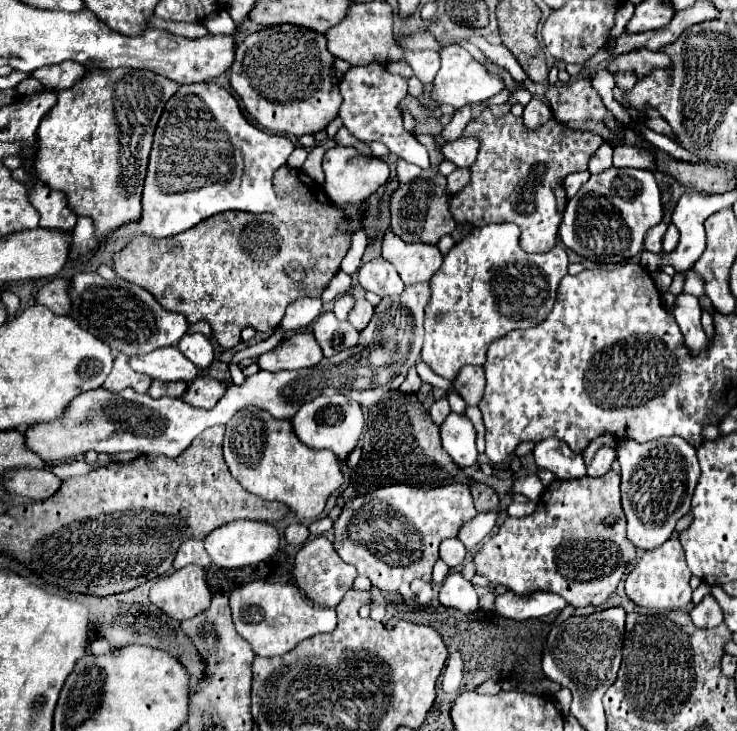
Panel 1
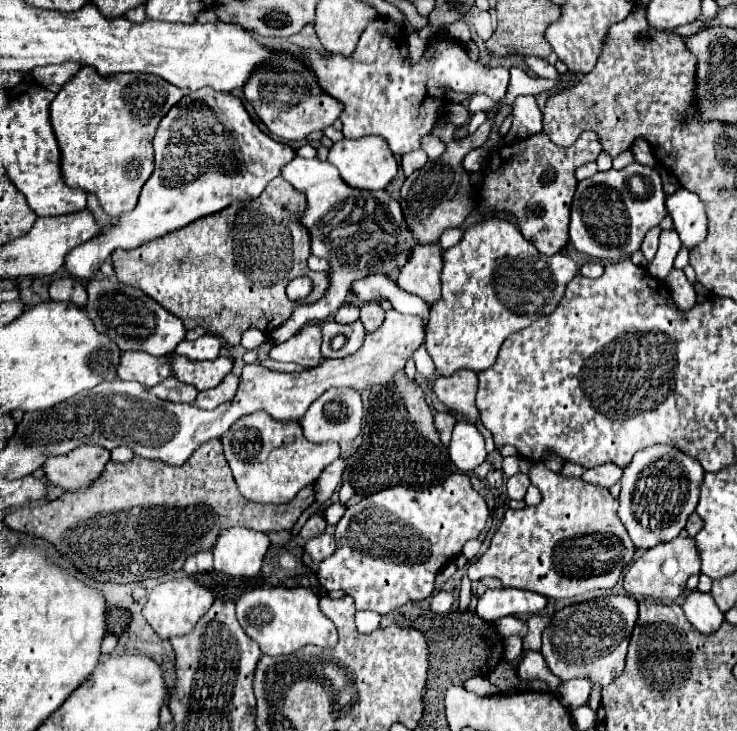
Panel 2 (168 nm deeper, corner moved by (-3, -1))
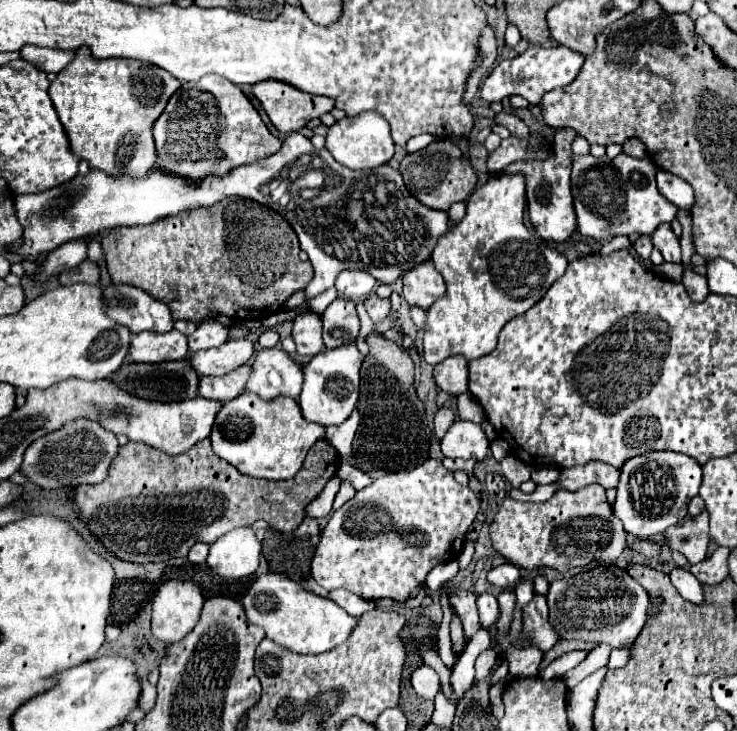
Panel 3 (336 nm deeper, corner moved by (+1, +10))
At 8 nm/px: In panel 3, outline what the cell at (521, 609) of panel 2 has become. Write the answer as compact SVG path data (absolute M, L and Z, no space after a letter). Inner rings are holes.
M504 562L504 564L500 564L500 566L494 566L494 568L488 572L488 580L490 580L494 586L502 588L502 590L512 590L520 576L522 576L520 570L518 570L514 564L508 564L508 562Z

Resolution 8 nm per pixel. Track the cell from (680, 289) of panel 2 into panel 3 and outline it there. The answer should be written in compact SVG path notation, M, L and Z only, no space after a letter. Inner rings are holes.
M660 224L656 228L656 232L650 234L650 240L652 240L654 248L658 248L662 252L666 262L676 262L676 264L682 262L680 260L680 244L678 244L678 238L672 232L670 224Z

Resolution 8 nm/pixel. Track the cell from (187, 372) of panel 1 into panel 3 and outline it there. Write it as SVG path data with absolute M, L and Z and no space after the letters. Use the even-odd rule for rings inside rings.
M242 338L242 340L228 340L218 348L208 348L208 350L188 354L188 358L192 360L194 370L200 376L202 374L224 376L236 370L238 366L246 364L254 354L256 354L254 342L250 342L248 338Z

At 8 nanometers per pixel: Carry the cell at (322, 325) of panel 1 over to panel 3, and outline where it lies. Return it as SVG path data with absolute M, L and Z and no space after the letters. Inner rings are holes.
M336 298L322 314L324 322L324 344L326 348L338 348L356 340L360 330L360 320L356 314L356 302Z

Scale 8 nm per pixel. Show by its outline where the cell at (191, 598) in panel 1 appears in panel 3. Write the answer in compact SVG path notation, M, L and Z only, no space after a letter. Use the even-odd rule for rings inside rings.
M164 582L152 600L154 638L174 644L182 640L200 620L204 596L194 582Z

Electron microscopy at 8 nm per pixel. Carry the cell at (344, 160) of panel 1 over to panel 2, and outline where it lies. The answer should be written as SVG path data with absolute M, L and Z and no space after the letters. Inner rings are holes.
M360 137L360 139L342 139L330 147L328 161L340 171L340 177L354 189L386 189L386 185L396 177L398 163L380 137Z

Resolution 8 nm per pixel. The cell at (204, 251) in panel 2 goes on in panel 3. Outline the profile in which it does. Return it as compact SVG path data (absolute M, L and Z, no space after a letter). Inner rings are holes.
M228 198L228 202L210 208L196 208L178 216L168 216L150 226L112 228L102 238L106 268L114 284L132 284L152 298L164 302L174 320L192 320L200 324L210 314L226 314L238 320L262 320L274 314L296 292L312 280L310 262L298 258L300 246L292 226L274 210L252 202ZM234 260L242 264L242 278L234 274Z

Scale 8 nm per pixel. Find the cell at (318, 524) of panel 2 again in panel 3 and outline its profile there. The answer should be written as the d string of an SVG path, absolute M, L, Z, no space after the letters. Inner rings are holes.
M334 476L334 478L326 484L326 488L320 492L320 496L318 496L314 502L308 504L306 514L312 516L312 518L324 518L324 516L328 516L328 514L332 512L332 502L334 502L334 496L336 496L338 488L340 488L340 478Z

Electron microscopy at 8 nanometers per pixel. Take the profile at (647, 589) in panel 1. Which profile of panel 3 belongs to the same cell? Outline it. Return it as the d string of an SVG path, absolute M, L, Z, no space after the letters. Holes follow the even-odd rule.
M700 512L700 516L688 518L684 522L678 522L676 526L670 526L666 530L666 540L670 542L672 550L680 550L686 554L690 564L698 564L708 554L708 512Z

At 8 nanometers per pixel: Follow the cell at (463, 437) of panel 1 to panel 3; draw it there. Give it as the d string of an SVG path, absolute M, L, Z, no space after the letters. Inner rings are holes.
M456 420L442 438L442 454L450 458L464 458L484 462L488 456L488 438L480 424Z

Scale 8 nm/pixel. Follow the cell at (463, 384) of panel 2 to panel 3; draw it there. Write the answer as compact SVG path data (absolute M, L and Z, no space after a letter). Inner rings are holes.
M450 356L434 366L434 382L440 390L450 394L468 392L468 362L464 356Z

